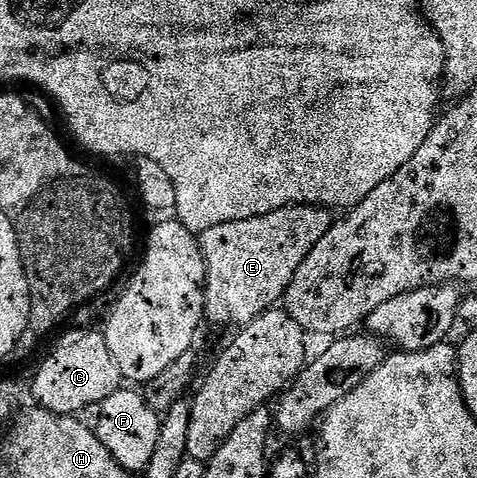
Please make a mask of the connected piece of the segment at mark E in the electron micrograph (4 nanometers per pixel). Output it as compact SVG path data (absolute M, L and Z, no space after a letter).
M288 205L279 211L271 211L267 215L259 215L251 219L239 219L231 223L219 223L219 227L211 227L207 231L199 234L201 242L201 250L205 256L205 266L207 267L207 275L205 276L205 315L211 322L214 321L217 325L225 323L229 325L237 325L236 327L244 327L250 325L253 320L257 318L260 313L267 309L274 308L282 300L284 293L289 286L289 283L295 271L299 269L299 263L303 263L303 259L307 259L307 255L315 247L315 243L319 243L319 239L323 239L321 229L325 229L325 215L330 210L325 207L318 207L316 205Z

